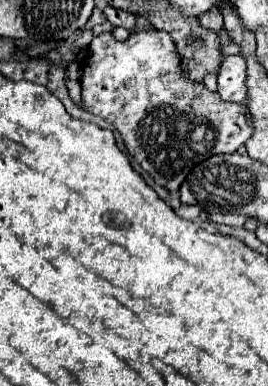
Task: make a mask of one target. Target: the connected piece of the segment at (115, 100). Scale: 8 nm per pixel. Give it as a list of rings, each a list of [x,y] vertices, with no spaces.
[[[136,31],[120,43],[110,33],[94,37],[88,47],[88,55],[82,63],[82,101],[80,107],[92,115],[100,115],[114,125],[134,161],[152,175],[152,179],[170,193],[176,193],[198,161],[218,153],[234,153],[252,135],[252,121],[246,105],[226,103],[218,93],[208,91],[202,83],[188,79],[188,73],[180,67],[182,59],[176,51],[172,37],[164,31]]]

